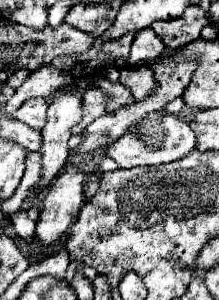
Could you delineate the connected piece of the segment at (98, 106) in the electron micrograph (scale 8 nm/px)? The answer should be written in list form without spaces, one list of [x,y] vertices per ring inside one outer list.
[[[87,89],[83,93],[83,119],[73,127],[73,135],[79,135],[89,123],[93,123],[97,117],[105,115],[107,97],[101,89]]]

